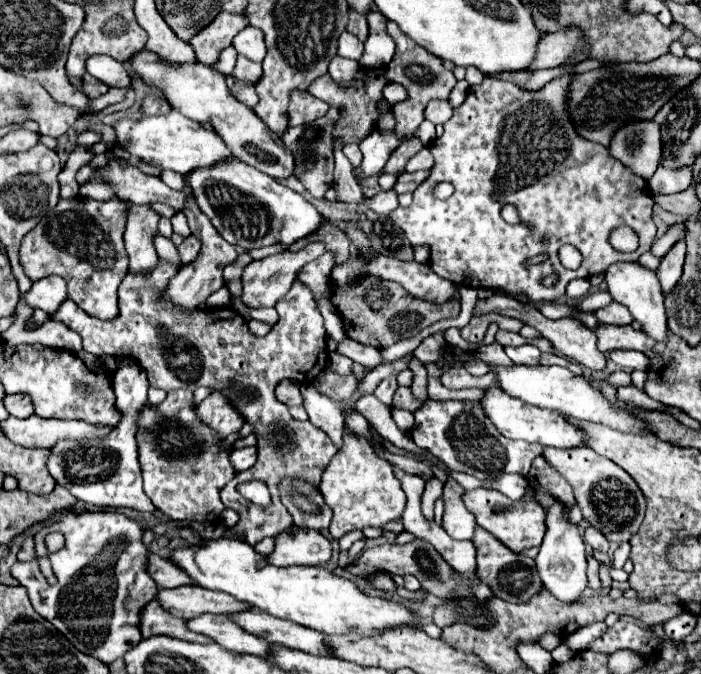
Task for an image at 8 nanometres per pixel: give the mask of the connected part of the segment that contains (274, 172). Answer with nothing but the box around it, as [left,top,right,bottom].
[132,50,294,180]

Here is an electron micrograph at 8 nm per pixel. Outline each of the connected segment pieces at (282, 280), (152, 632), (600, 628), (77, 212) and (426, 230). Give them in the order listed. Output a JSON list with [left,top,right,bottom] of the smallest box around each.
[[242,242,324,308],[140,600,210,644],[566,622,606,652],[20,198,128,320],[390,74,656,302]]

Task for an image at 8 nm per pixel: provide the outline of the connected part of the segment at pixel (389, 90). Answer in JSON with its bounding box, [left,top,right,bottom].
[384,84,408,106]

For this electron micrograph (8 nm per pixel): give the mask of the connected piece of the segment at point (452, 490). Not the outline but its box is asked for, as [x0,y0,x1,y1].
[442,475,474,540]

